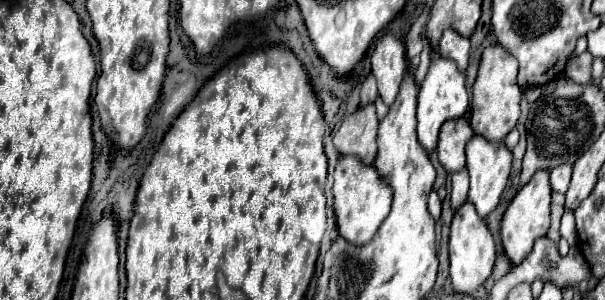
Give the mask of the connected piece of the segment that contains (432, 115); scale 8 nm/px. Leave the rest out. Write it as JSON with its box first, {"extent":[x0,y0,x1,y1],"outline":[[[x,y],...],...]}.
{"extent":[416,58,468,152],"outline":[[[446,58],[432,60],[428,66],[428,72],[426,72],[426,78],[420,84],[420,92],[418,92],[418,110],[416,110],[418,142],[428,152],[432,152],[438,142],[440,126],[446,120],[454,120],[454,118],[464,116],[466,110],[468,110],[468,92],[466,92],[464,74],[456,68],[456,64],[452,60],[446,60]]]}

